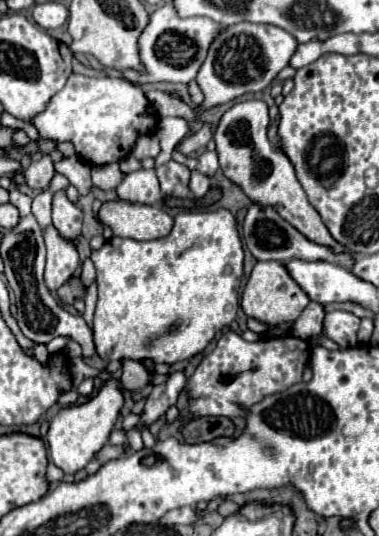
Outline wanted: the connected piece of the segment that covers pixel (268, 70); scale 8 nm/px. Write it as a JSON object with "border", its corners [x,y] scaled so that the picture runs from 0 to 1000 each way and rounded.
{"border":[[[628,43],[596,50],[580,69],[559,80],[549,106],[517,144],[517,155],[538,174],[538,196],[559,200],[644,174],[675,174],[702,166],[728,147],[728,140],[760,121],[760,110],[776,103],[781,88],[786,76],[760,58],[723,47]]]}

